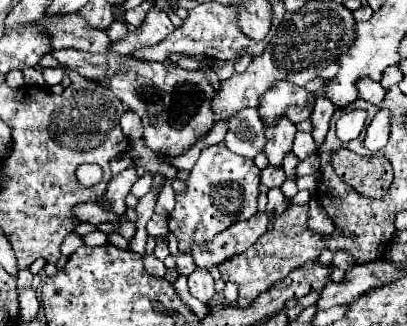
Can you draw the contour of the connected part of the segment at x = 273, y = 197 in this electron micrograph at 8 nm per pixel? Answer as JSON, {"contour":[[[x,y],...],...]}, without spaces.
{"contour":[[[281,187],[269,189],[267,197],[269,197],[269,203],[267,203],[267,211],[271,211],[271,219],[275,219],[277,215],[281,215],[281,211],[283,211],[283,209],[287,209],[287,197],[283,195]]]}

